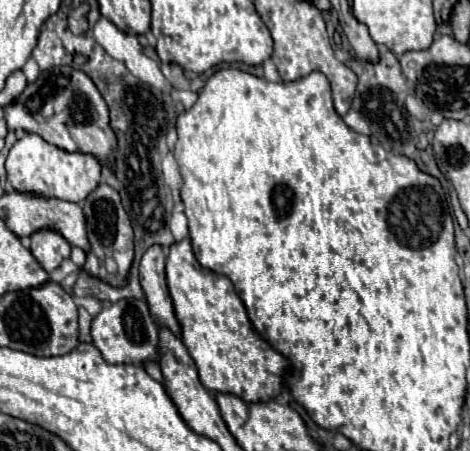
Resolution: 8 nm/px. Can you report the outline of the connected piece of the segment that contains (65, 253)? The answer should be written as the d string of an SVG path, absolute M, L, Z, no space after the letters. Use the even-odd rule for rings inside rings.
M40 229L30 239L30 251L46 271L54 271L64 257L70 257L70 243L54 229Z

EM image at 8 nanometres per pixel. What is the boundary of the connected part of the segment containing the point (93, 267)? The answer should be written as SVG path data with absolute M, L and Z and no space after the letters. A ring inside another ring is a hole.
M100 183L84 199L82 211L84 211L84 217L86 217L86 231L88 231L88 241L90 241L90 251L86 253L84 269L88 273L108 281L110 285L124 285L126 279L128 279L128 269L132 265L132 257L134 257L134 235L132 235L132 225L130 225L130 219L128 219L124 207L122 207L118 191L112 189L110 185L106 185L106 183ZM108 253L114 257L114 261L118 265L116 275L110 275L106 271L104 259L106 259Z

